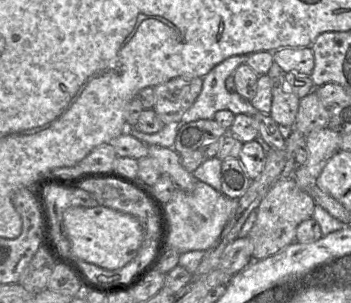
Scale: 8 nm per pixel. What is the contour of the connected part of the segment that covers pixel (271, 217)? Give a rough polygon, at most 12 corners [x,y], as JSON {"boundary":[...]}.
{"boundary":[[294,178],[278,180],[248,233],[253,260],[296,242],[315,202]]}

